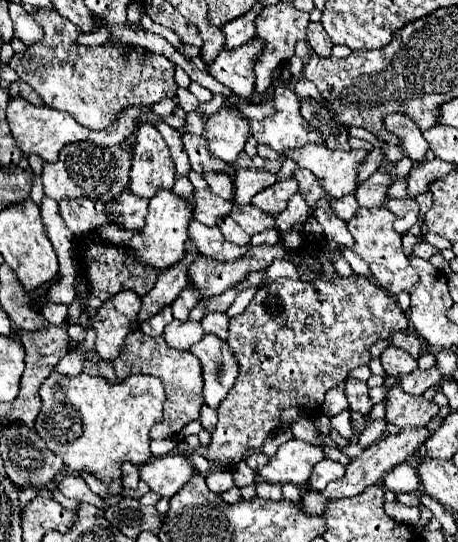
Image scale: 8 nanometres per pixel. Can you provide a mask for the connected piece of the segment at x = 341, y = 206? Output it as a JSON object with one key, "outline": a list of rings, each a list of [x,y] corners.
{"outline":[[[347,195],[347,197],[339,199],[339,201],[333,201],[333,211],[343,221],[349,221],[357,213],[357,199],[355,199],[355,195]]]}

